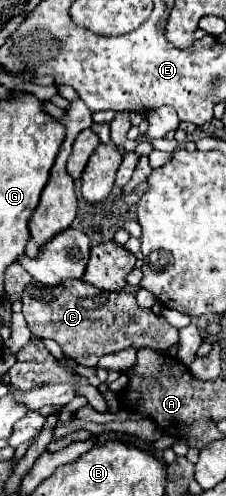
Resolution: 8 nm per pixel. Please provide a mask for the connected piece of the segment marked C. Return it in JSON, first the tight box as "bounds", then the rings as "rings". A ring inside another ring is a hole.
{"bounds":[22,279,178,367],"rings":[[[80,279],[62,281],[62,285],[56,285],[56,287],[48,287],[38,281],[28,283],[22,293],[22,313],[34,337],[54,339],[70,359],[74,359],[80,365],[90,365],[90,367],[94,367],[102,355],[116,353],[126,347],[134,347],[134,349],[150,347],[156,351],[168,351],[178,341],[178,329],[172,327],[162,315],[156,315],[150,309],[138,307],[136,297],[132,293],[102,291]]]}

